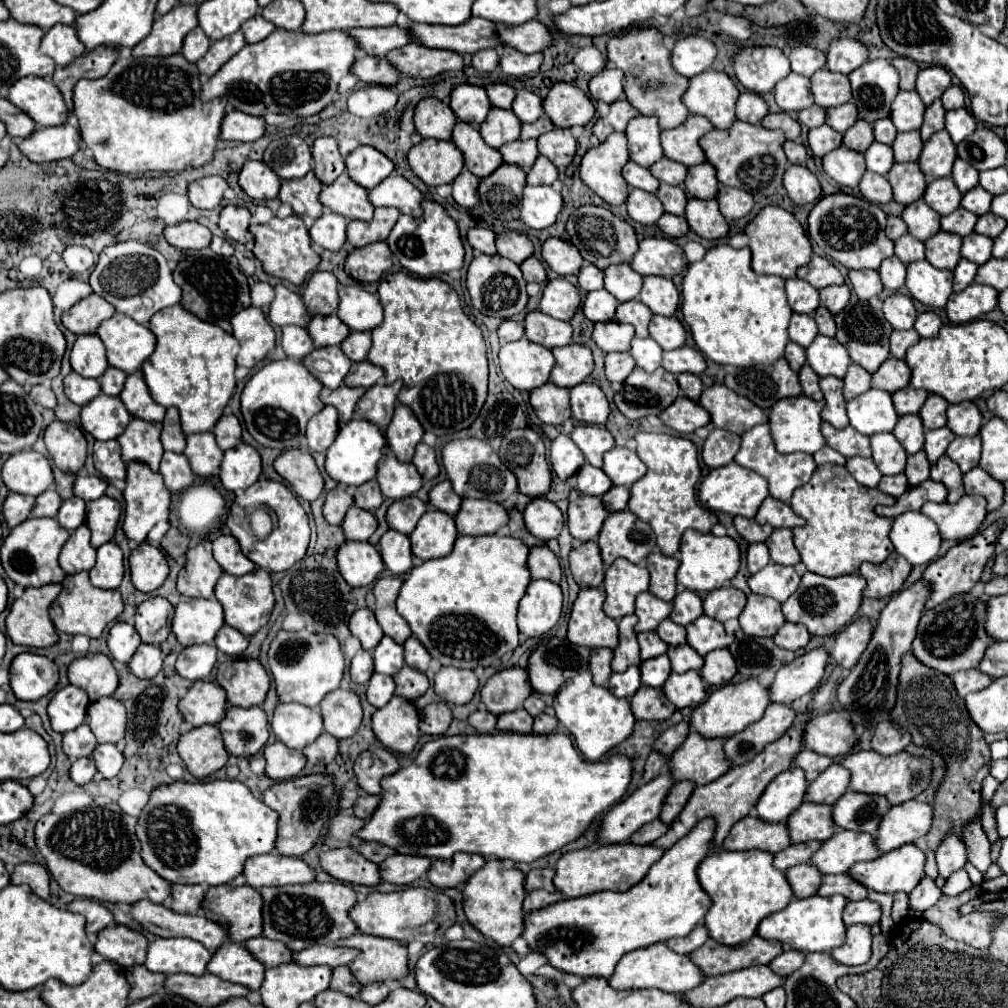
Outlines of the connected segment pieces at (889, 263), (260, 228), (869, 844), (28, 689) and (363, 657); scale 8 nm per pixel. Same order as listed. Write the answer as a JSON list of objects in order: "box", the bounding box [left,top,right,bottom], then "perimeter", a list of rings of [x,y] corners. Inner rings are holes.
[{"box":[880,255,906,291],"perimeter":[[[894,255],[894,257],[888,257],[882,261],[880,269],[880,279],[884,283],[886,289],[892,289],[892,291],[898,291],[900,287],[904,287],[904,279],[906,279],[906,265]]]},{"box":[250,215,320,285],"perimeter":[[[290,215],[286,219],[274,217],[266,225],[250,225],[250,233],[256,239],[256,245],[252,249],[254,257],[262,263],[262,269],[268,275],[274,275],[278,279],[286,279],[294,285],[302,285],[306,275],[316,271],[320,257],[318,257],[318,253],[312,251],[308,229],[304,227],[304,221],[298,215]]]},{"box":[810,829,880,873],"perimeter":[[[840,829],[820,845],[810,859],[810,865],[820,873],[846,873],[854,863],[872,861],[876,857],[880,857],[880,853],[872,835]]]},{"box":[10,653,58,701],"perimeter":[[[20,653],[10,667],[10,685],[18,699],[38,701],[58,683],[58,667],[48,657],[36,653]]]},{"box":[350,649,374,683],"perimeter":[[[360,649],[350,665],[350,677],[354,683],[368,683],[370,677],[374,675],[374,661],[372,661],[372,653]]]}]

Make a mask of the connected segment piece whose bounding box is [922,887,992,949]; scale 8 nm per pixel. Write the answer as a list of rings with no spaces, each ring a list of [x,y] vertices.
[[[972,887],[956,897],[948,897],[948,895],[942,895],[938,899],[936,905],[932,905],[922,917],[934,925],[938,925],[948,937],[956,939],[956,941],[962,941],[970,947],[976,947],[976,949],[986,949],[990,945],[990,939],[992,935],[984,935],[984,933],[978,933],[978,929],[982,929],[982,919],[978,917],[972,917],[972,915],[960,915],[960,905],[972,901],[976,895],[978,895],[980,887]]]

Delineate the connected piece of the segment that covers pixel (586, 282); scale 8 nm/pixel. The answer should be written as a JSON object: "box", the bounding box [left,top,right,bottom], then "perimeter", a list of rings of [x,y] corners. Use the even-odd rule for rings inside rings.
{"box":[578,265,604,291],"perimeter":[[[584,265],[578,273],[578,283],[584,291],[594,291],[604,287],[604,271],[596,269],[594,265]]]}

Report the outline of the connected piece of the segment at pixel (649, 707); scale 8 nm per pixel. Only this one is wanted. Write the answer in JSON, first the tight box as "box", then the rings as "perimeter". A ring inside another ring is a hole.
{"box":[630,685,674,721],"perimeter":[[[642,685],[630,699],[632,713],[636,719],[644,721],[664,721],[674,713],[674,705],[664,697],[662,689]]]}

